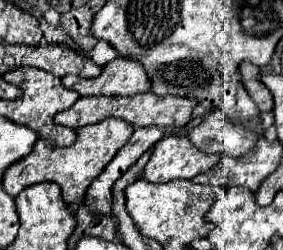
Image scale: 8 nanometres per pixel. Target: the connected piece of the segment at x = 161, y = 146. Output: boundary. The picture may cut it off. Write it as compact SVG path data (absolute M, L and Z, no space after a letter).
M170 136L156 142L154 152L144 168L144 178L150 182L168 182L176 178L190 180L208 172L218 162L216 154L200 152L190 138Z

